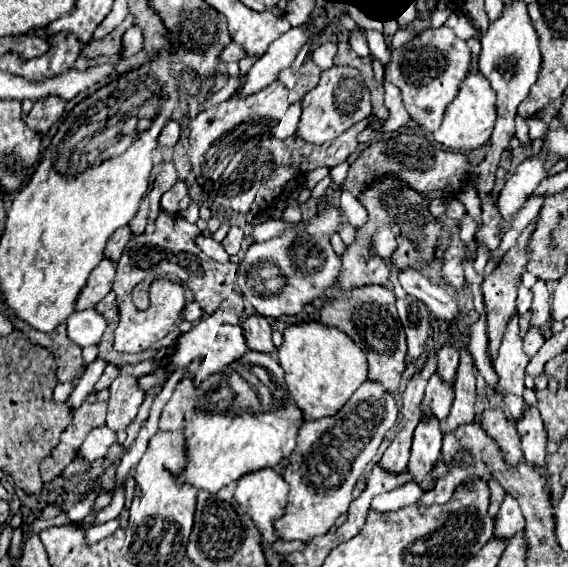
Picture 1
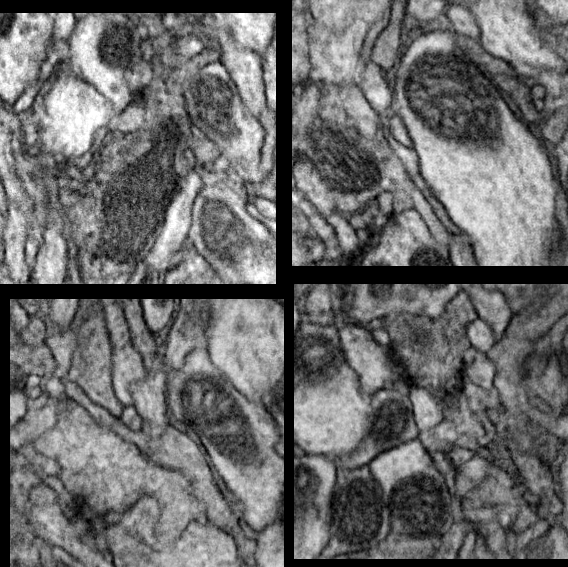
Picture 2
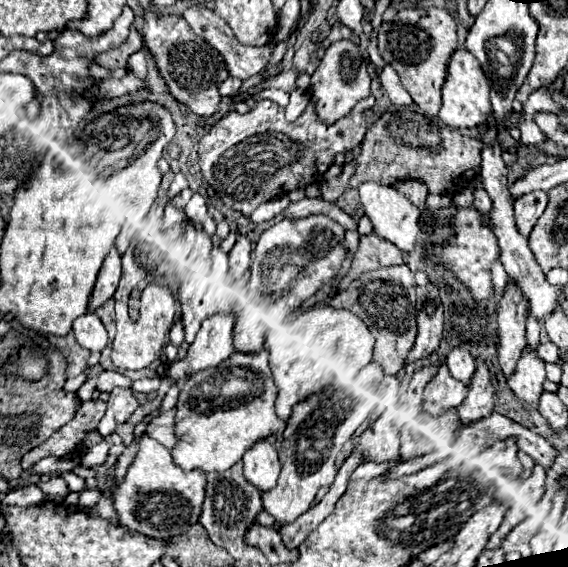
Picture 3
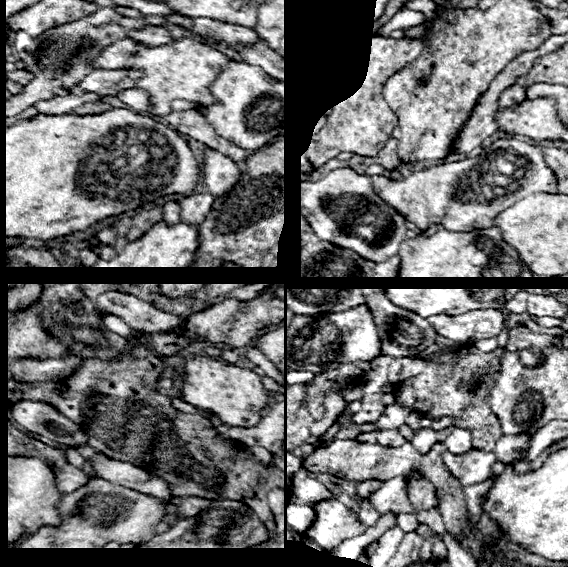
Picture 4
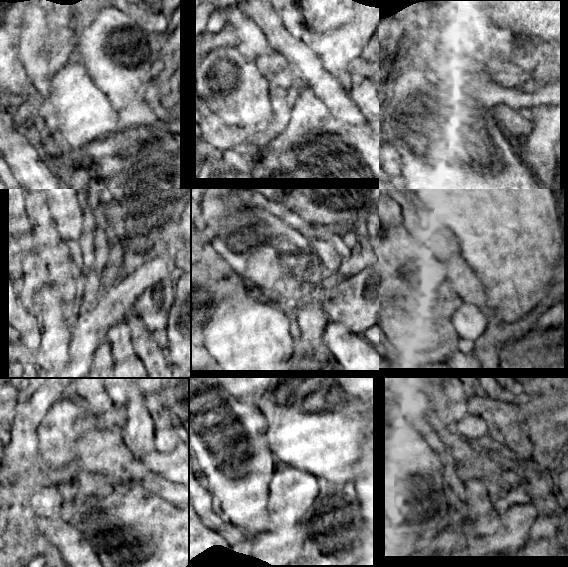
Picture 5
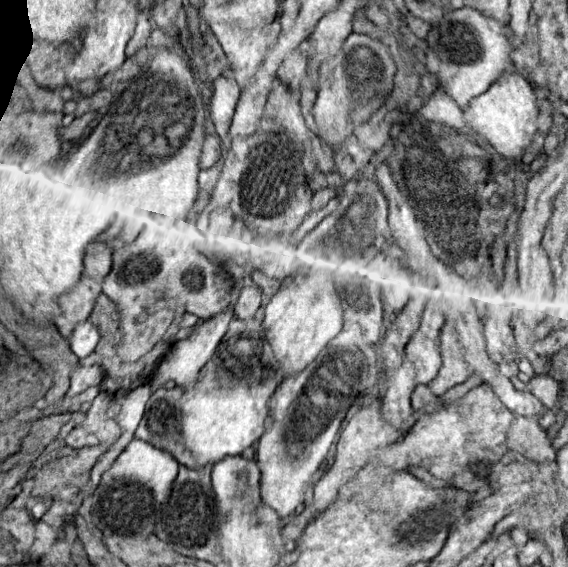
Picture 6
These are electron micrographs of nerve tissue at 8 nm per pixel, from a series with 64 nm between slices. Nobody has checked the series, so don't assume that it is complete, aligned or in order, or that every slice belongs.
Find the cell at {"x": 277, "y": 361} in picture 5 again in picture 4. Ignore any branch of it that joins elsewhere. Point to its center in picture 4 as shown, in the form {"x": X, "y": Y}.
{"x": 556, "y": 235}

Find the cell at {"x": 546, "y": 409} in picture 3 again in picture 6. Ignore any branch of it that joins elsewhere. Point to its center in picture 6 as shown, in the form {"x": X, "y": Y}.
{"x": 526, "y": 438}

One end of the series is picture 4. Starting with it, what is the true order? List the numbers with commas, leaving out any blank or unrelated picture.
4, 2, 6, 5, 1, 3

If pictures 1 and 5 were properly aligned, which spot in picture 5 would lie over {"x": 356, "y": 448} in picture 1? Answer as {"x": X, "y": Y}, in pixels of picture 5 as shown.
{"x": 207, "y": 435}

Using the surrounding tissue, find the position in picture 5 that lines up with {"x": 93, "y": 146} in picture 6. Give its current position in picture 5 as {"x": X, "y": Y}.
{"x": 495, "y": 139}

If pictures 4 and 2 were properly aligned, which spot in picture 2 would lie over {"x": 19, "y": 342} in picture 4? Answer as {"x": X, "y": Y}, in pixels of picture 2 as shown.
{"x": 94, "y": 334}

